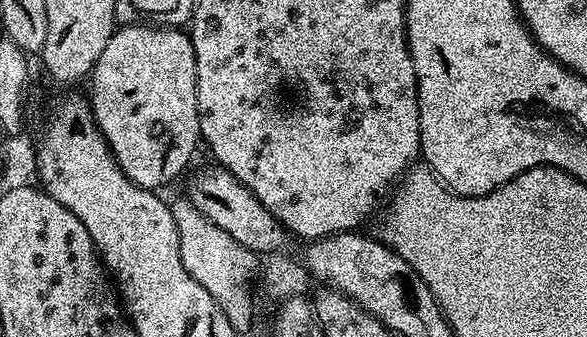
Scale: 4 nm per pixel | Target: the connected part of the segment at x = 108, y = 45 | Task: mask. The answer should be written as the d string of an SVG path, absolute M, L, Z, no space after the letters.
M150 22L125 24L105 42L101 58L91 71L89 103L95 125L111 147L120 170L137 186L163 190L187 168L195 143L200 143L199 111L197 110L197 58L193 54L190 35L179 26L156 26Z

